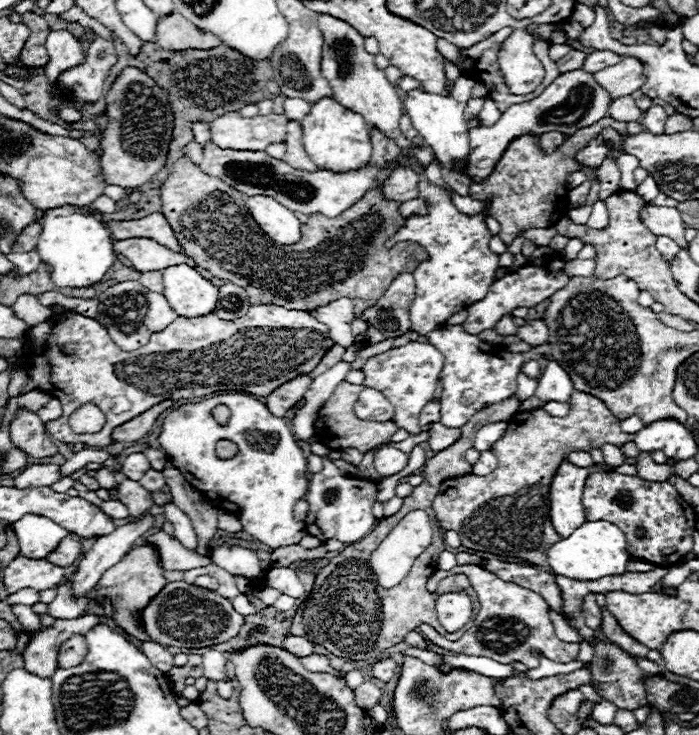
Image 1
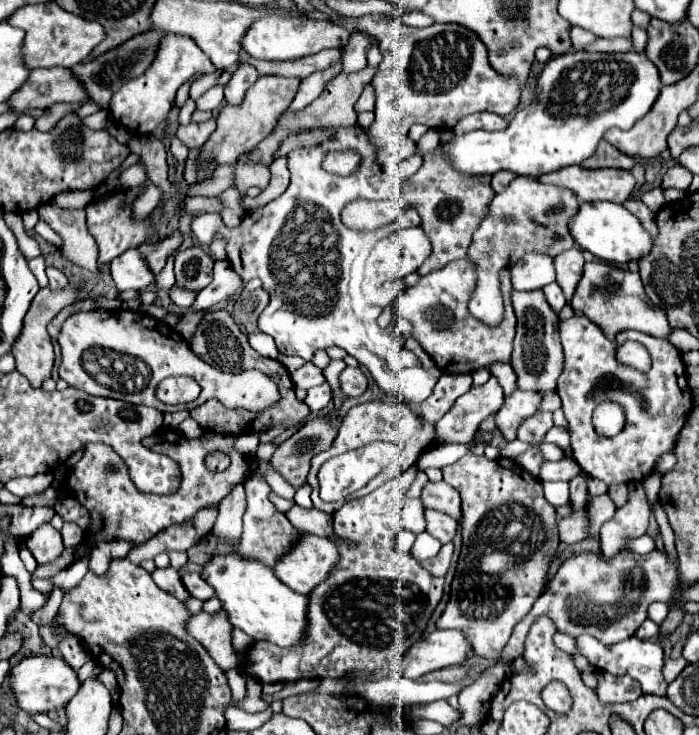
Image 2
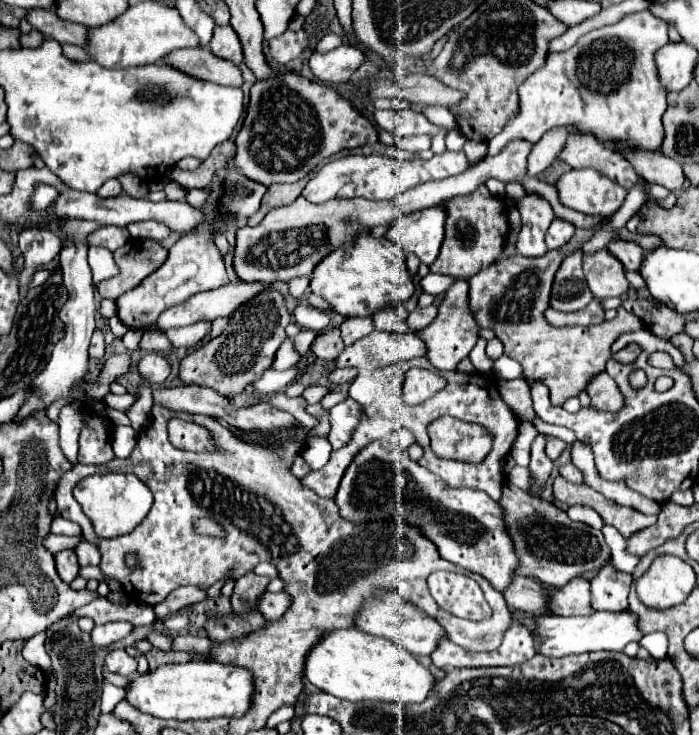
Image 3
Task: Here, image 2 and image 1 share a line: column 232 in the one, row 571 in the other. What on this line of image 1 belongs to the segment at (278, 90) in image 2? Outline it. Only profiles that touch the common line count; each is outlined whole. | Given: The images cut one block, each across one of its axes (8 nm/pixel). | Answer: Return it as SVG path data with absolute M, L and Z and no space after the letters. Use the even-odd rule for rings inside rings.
M146 544L146 546L138 546L132 548L118 564L114 564L112 568L108 568L104 572L104 576L100 578L96 592L94 592L94 602L102 602L106 596L112 600L114 606L114 614L112 620L118 628L122 628L128 636L144 642L152 642L152 638L144 632L144 628L140 626L140 612L150 604L150 600L164 588L164 578L162 578L162 566L158 562L156 552Z

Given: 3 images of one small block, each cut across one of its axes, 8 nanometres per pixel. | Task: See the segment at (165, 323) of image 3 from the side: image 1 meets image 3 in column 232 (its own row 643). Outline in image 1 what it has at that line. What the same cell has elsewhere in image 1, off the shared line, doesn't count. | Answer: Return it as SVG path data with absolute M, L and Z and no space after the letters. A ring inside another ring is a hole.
M286 636L284 638L284 644L282 644L290 654L298 656L298 658L304 658L304 656L310 656L312 654L312 648L314 644L308 642L306 638L300 638L300 636Z

